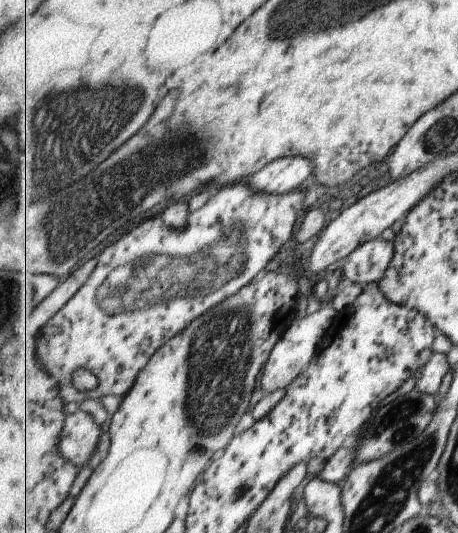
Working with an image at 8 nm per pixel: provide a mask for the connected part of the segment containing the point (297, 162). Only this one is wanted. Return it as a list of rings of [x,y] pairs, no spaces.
[[[293,156],[293,158],[275,160],[247,182],[256,191],[282,195],[299,189],[299,186],[305,180],[309,180],[314,172],[315,163],[311,158]]]

